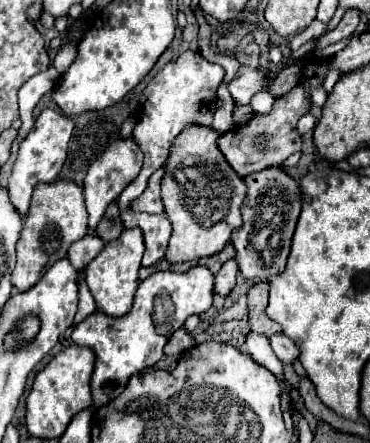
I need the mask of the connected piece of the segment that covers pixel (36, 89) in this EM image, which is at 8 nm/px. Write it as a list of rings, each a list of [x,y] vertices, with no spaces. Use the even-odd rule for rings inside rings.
[[[50,66],[46,72],[32,76],[32,78],[20,88],[20,92],[18,92],[18,104],[20,104],[20,120],[22,120],[22,126],[20,126],[20,130],[18,130],[18,136],[20,136],[18,142],[20,142],[22,138],[26,138],[26,134],[30,132],[32,120],[34,120],[32,110],[34,110],[34,106],[38,104],[38,100],[40,100],[46,92],[50,92],[50,90],[56,88],[58,76],[60,76],[58,70],[56,70],[54,66]]]

